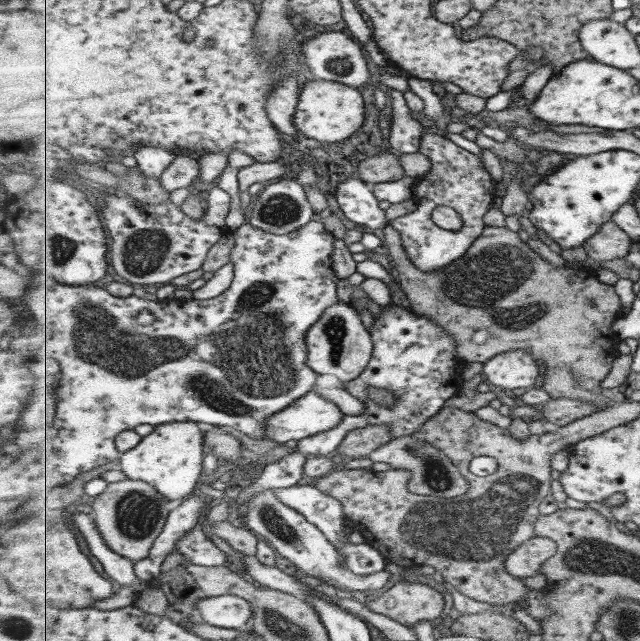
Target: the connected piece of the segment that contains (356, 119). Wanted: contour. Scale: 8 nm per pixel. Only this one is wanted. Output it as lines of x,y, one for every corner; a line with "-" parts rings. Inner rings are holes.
310,78
301,88
293,122
305,137
323,144
334,144
351,138
365,122
365,102
359,89
339,82

